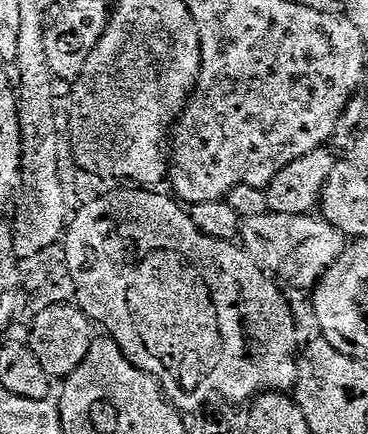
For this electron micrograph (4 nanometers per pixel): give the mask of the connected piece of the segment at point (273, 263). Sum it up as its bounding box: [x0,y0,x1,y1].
[239,212,346,289]

